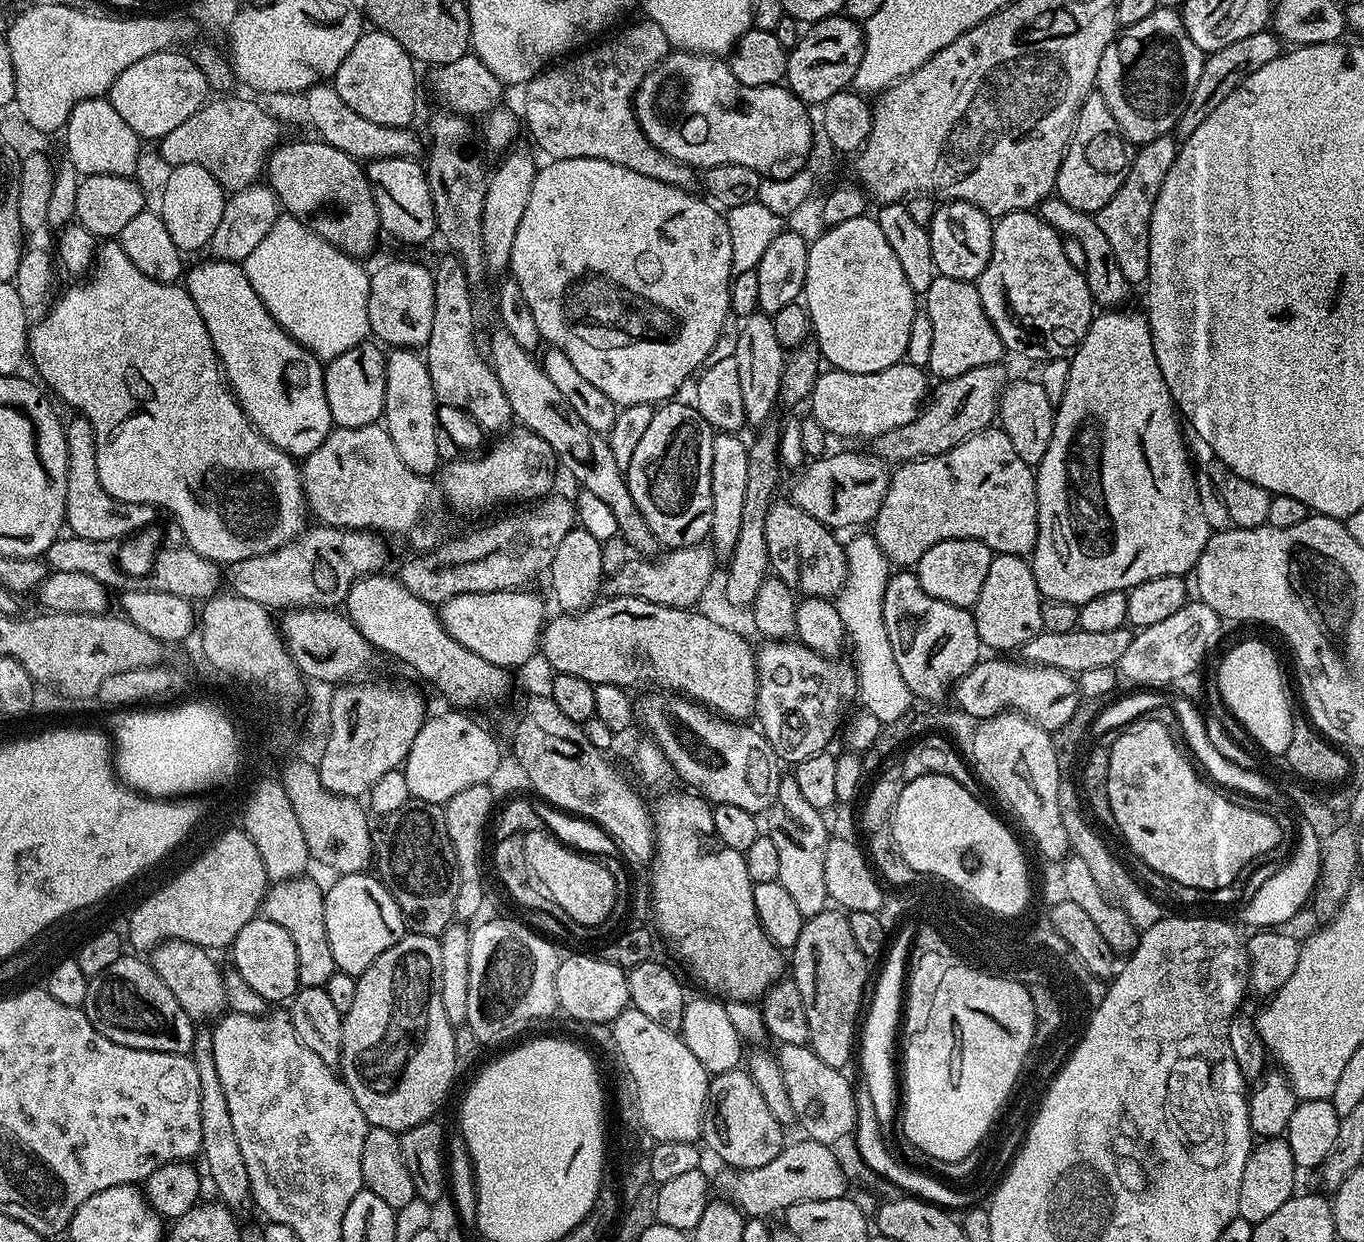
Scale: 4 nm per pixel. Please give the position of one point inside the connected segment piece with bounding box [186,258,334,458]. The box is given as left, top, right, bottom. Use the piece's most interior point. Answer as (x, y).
(279, 384)

